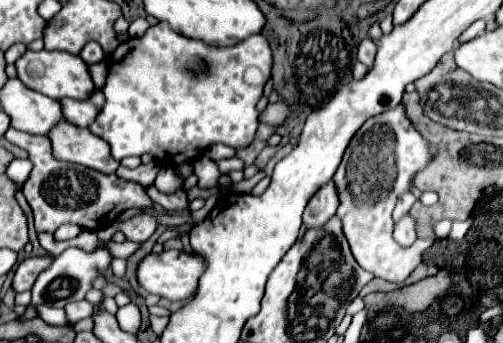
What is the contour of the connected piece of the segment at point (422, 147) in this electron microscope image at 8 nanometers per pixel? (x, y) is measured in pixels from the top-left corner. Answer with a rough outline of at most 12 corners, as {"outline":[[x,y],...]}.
{"outline":[[404,103],[370,117],[334,175],[354,259],[402,283],[437,240],[402,249],[414,175],[436,159]]}

